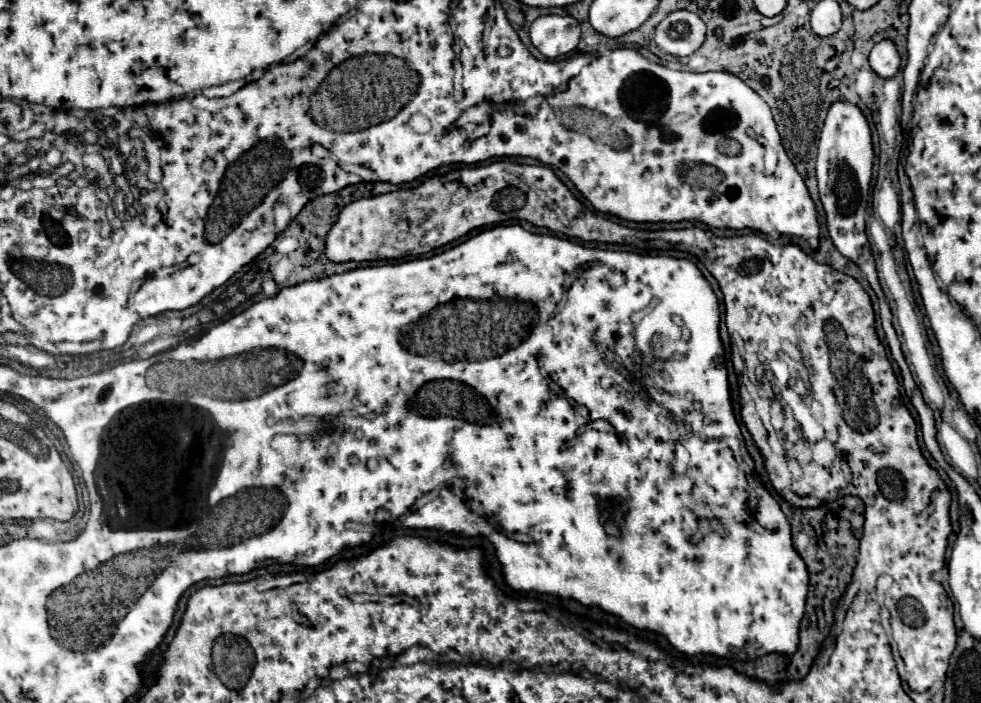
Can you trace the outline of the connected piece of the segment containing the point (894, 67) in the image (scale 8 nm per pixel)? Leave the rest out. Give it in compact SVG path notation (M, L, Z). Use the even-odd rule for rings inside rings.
M881 40L869 54L869 66L881 78L893 78L901 66L899 52L891 40Z

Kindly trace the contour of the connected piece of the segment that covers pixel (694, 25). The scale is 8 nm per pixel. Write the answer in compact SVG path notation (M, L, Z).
M677 10L655 28L655 44L671 56L691 56L705 40L705 22L689 12Z

